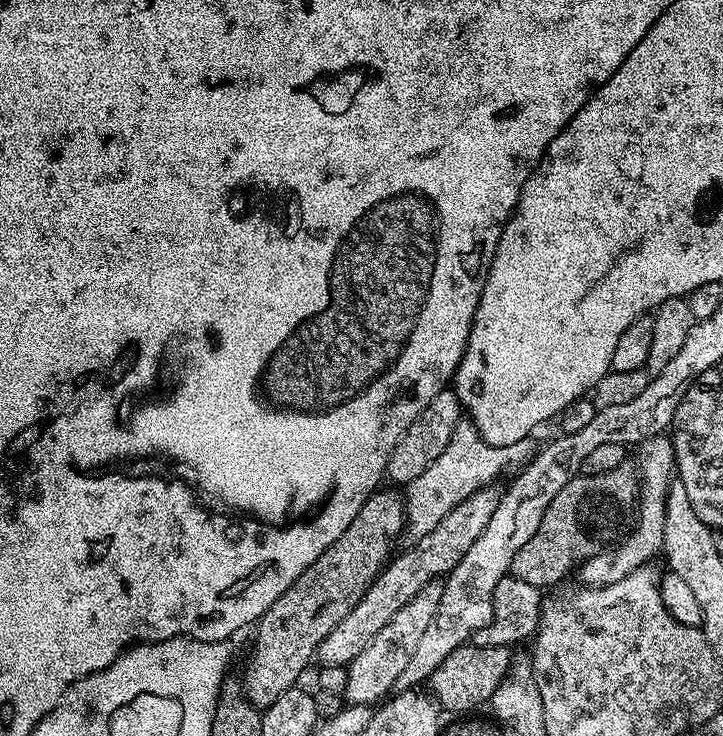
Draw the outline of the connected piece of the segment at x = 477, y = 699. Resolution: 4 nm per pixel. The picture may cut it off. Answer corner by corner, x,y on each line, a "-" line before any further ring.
469,642
463,648
454,650
454,654
450,654
450,658
446,658
446,662
442,662
442,666
438,666
438,670
434,670
430,681
430,692
437,704
445,713
448,712
470,712
472,714
475,708
480,708
489,703
494,694
494,690
498,690
498,686
508,676
508,669
512,665
514,652
512,648
503,648
502,646
490,646
489,648
478,648
475,644

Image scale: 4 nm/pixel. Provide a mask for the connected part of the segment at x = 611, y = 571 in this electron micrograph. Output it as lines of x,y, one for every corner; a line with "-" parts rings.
659,434
646,438
639,444
638,452
640,452
640,464
638,463
640,487
638,489
638,503
634,509
636,525
633,526
632,533
624,541
621,539
607,554
591,556
588,560
583,561
579,572
581,571
580,576
584,579
581,581
587,587
601,588
602,586
610,586
614,582
620,582
622,578
626,578
626,574
645,567
652,561
650,559
655,555
657,557
663,549
664,498
668,491
670,477
676,466
671,435

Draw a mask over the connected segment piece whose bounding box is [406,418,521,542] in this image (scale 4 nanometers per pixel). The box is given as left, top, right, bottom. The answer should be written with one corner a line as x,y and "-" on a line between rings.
461,418
458,426
454,426
454,438
450,438
450,446
446,446
446,450
442,450
442,454
438,454
438,458
434,458
434,462
430,462
430,466
426,466
426,470
422,470
418,478
414,478
414,482
406,485
406,536
409,536
409,541
415,542
421,540
426,534
430,534
430,530
434,530
434,526
438,526
438,522
442,522
442,518
446,518
446,514
454,510
454,506
470,498
470,494
481,492
483,488
495,485
496,476
502,475
511,466
512,460
519,458
520,451
519,447
490,446
490,442
480,437
471,420

